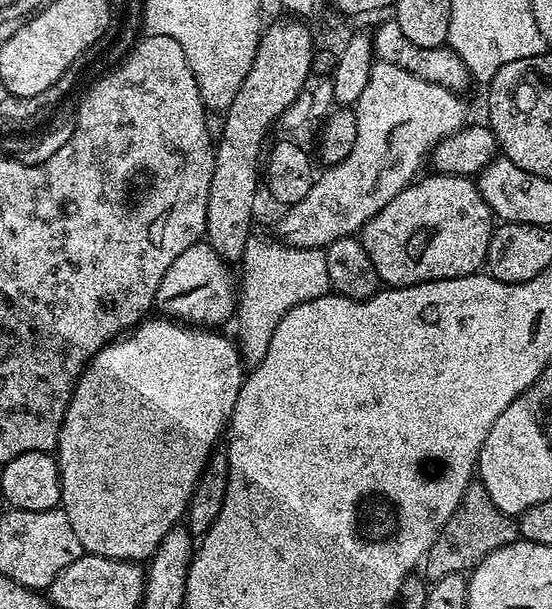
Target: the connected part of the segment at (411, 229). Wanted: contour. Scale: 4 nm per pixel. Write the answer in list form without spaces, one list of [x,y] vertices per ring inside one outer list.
[[[432,172],[432,177],[420,176],[408,185],[397,199],[385,203],[361,230],[361,240],[380,282],[391,287],[419,285],[423,281],[440,281],[478,273],[487,264],[487,252],[493,232],[493,214],[483,201],[478,184],[470,176]]]

